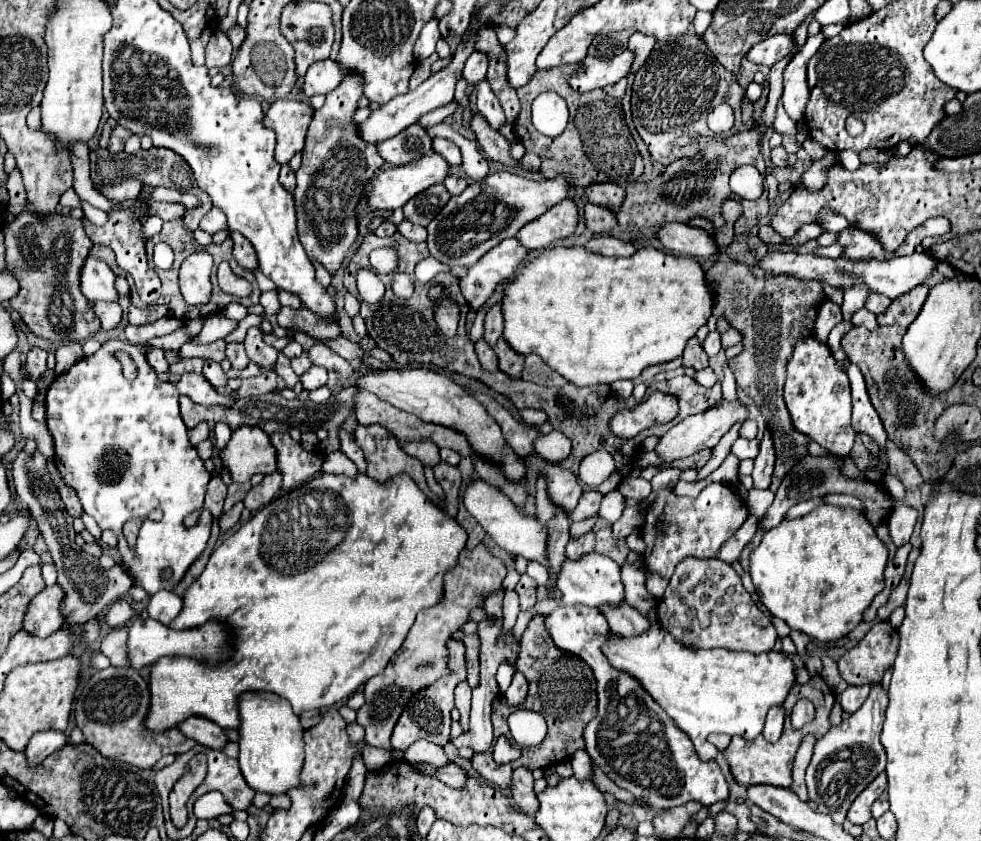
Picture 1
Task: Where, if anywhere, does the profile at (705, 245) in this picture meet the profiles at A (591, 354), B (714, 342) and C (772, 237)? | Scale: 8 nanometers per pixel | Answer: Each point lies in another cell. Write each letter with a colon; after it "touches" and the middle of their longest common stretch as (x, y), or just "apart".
A: touches (680, 255)
B: apart
C: apart

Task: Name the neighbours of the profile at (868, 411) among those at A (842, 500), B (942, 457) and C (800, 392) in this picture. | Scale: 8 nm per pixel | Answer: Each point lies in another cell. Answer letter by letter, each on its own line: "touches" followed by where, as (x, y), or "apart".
A: apart
B: touches (870, 400)
C: touches (851, 403)

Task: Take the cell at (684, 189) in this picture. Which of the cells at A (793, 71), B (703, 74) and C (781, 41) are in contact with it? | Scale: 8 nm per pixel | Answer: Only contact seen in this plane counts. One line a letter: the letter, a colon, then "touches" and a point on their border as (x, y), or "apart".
A: touches (783, 79)
B: touches (685, 157)
C: touches (777, 62)

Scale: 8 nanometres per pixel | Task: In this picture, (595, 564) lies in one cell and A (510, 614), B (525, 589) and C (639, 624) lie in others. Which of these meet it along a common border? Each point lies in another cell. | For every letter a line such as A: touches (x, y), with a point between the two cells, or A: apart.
A: touches (515, 621)
B: touches (530, 608)
C: touches (611, 604)

